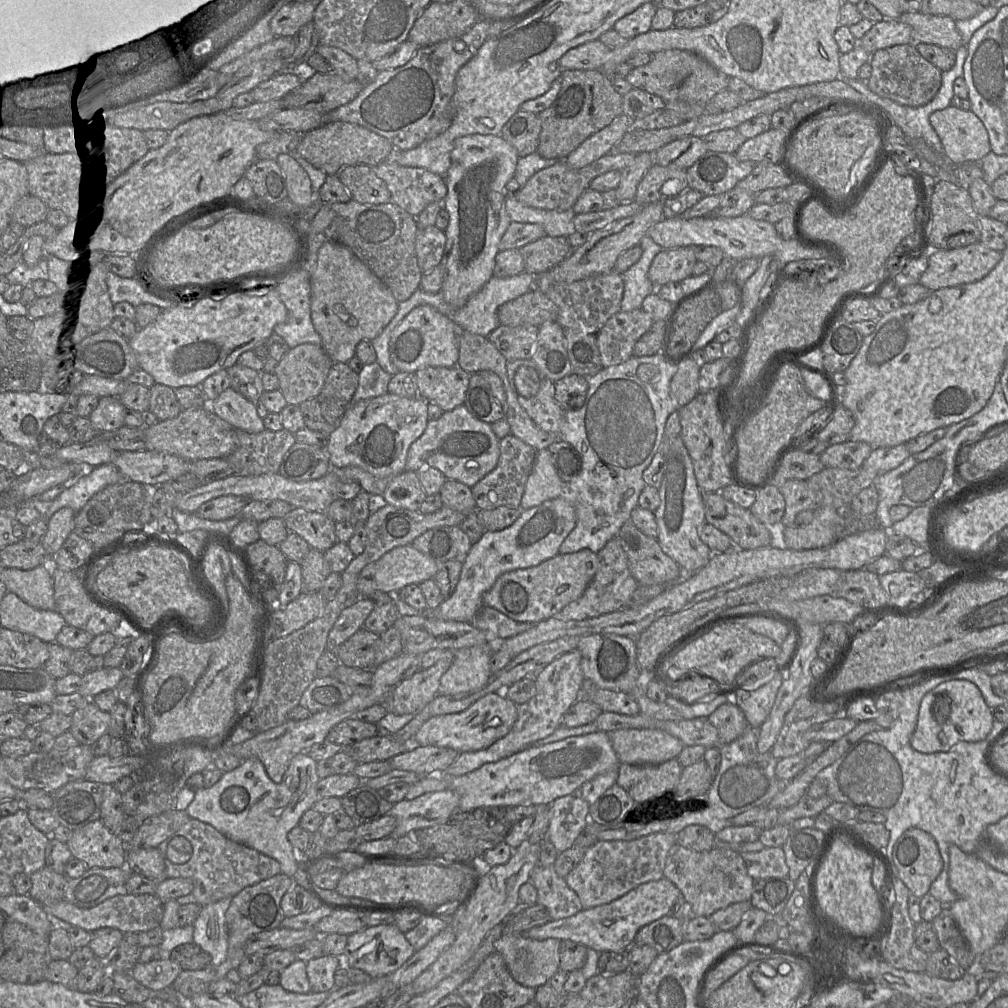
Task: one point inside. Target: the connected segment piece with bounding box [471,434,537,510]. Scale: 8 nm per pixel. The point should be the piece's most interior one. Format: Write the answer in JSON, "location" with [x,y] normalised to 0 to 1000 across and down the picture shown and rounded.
{"location":[500,482]}

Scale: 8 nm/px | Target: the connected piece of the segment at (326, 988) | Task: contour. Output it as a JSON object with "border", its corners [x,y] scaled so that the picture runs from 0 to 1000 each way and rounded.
{"border":[[[320,947],[304,954],[309,984],[328,984],[332,980],[332,964],[339,956],[339,949],[330,947]]]}

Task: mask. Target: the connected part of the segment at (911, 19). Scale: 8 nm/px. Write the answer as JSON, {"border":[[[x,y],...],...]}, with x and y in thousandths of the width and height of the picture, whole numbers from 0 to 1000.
{"border":[[[899,12],[892,21],[903,26],[907,43],[920,43],[949,50],[955,45],[948,21],[941,15]]]}

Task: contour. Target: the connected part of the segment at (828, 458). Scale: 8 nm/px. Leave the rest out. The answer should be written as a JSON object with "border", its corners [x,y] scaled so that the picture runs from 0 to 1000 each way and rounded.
{"border":[[[841,437],[821,442],[813,456],[818,464],[848,466],[855,463],[865,446],[859,438]]]}

